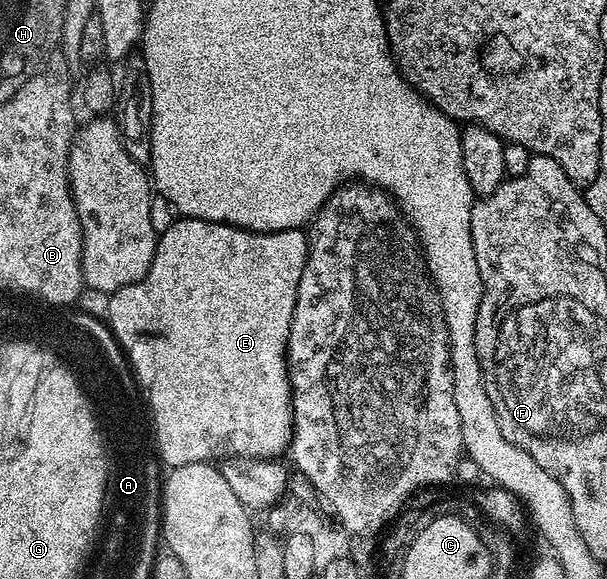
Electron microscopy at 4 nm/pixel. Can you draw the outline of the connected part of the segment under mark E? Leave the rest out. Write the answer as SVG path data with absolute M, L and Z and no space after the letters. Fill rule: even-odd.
M180 217L169 227L168 230L159 234L156 242L156 250L154 251L154 259L150 271L146 271L146 275L142 279L138 279L138 283L130 283L126 287L122 287L116 293L111 294L107 298L108 301L108 317L106 316L106 324L111 330L113 336L116 337L117 343L121 346L124 356L138 382L139 388L146 394L146 405L152 408L151 428L156 428L156 448L159 460L165 466L177 469L183 465L190 463L198 463L199 461L215 462L215 457L219 459L230 457L250 457L253 459L276 459L279 453L289 448L292 440L292 384L288 381L288 340L290 339L290 323L294 319L294 303L298 295L298 279L302 279L302 271L306 265L308 258L308 234L304 229L287 229L286 231L274 231L273 233L255 233L249 229L243 229L237 225L227 225L226 223L214 223L206 219L194 219L193 217Z

